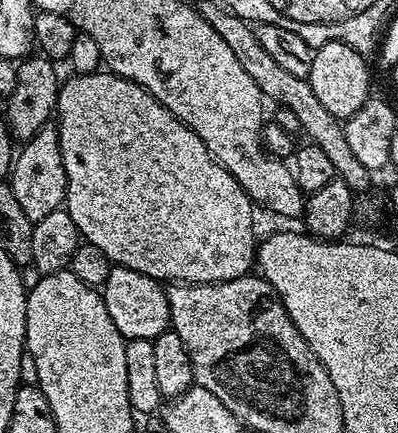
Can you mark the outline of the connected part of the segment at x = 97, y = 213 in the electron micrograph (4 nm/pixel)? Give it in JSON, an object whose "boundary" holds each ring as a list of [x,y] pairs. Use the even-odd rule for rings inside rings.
{"boundary":[[[99,69],[90,75],[74,75],[63,82],[58,89],[58,106],[56,108],[56,126],[58,128],[58,144],[60,157],[66,174],[66,201],[64,210],[76,221],[79,236],[85,242],[96,245],[110,259],[111,264],[128,269],[136,269],[136,273],[144,273],[159,281],[181,281],[184,283],[223,283],[232,281],[241,275],[251,274],[256,263],[256,238],[254,239],[255,204],[244,193],[244,189],[210,155],[210,151],[187,127],[169,111],[163,103],[157,103],[145,87],[136,85],[131,79],[115,75],[106,69]]]}

